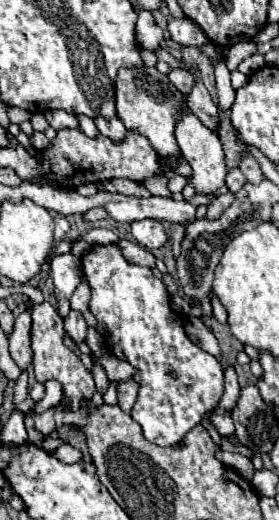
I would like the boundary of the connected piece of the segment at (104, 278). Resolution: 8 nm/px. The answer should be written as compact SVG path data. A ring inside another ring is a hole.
M95 245L87 255L83 255L83 275L91 285L89 311L97 319L97 331L105 337L107 351L135 367L133 381L139 383L139 395L131 409L131 417L141 425L143 437L149 443L179 443L207 413L217 407L217 401L223 395L223 365L187 337L183 317L171 309L171 295L163 281L157 279L149 267L129 263L117 245Z

